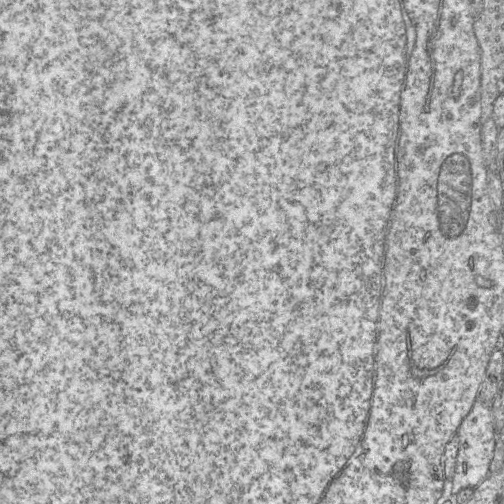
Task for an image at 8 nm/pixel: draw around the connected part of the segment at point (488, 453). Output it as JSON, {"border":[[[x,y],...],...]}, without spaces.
{"border":[[[476,400],[469,413],[460,423],[457,435],[459,437],[459,452],[455,473],[452,479],[448,481],[448,490],[452,494],[456,494],[464,488],[476,488],[490,474],[489,467],[496,444],[491,405],[485,405]]]}

